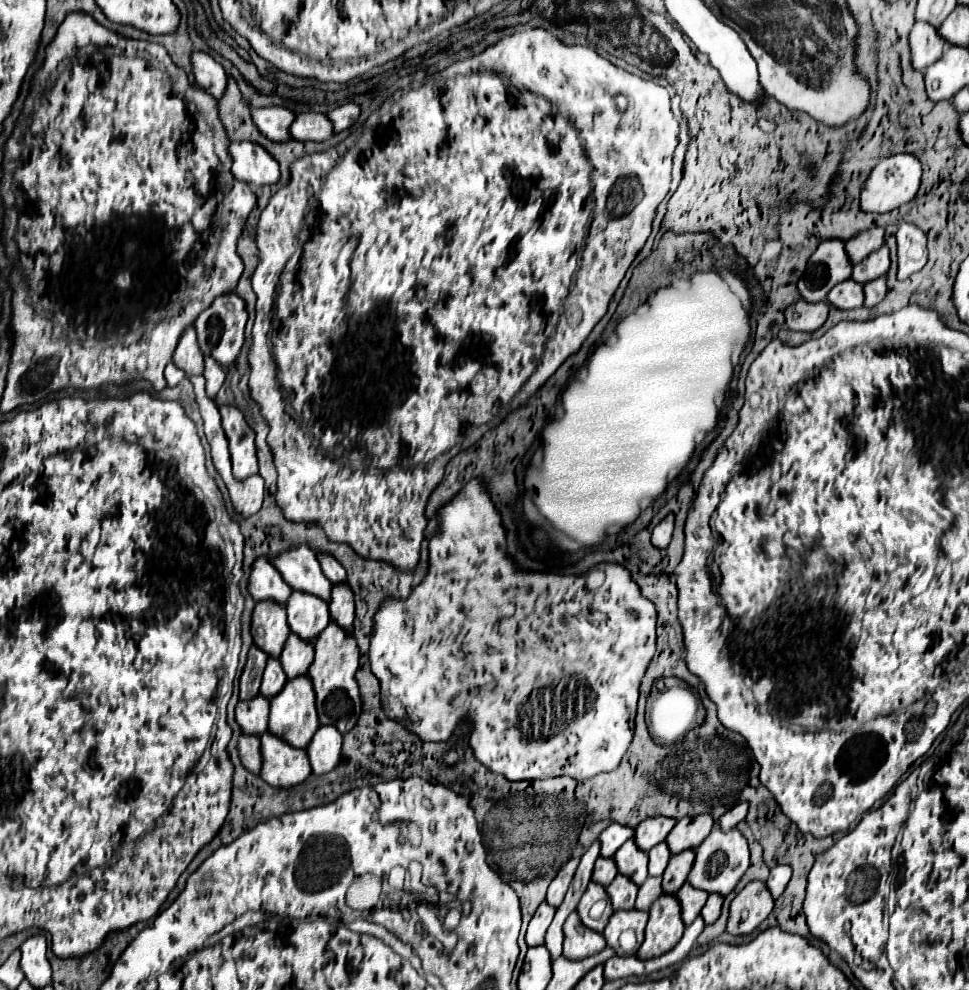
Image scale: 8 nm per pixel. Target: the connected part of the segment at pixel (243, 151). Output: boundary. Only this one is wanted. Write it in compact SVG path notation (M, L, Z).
M233 142L229 144L229 156L233 160L231 172L235 180L247 182L249 186L277 184L279 164L259 144Z

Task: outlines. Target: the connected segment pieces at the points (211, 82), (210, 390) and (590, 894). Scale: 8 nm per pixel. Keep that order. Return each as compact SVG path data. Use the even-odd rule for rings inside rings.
M193 50L191 52L191 66L193 66L193 76L195 76L197 86L201 86L213 98L223 96L225 86L227 86L227 74L219 62L215 62L205 52Z
M205 356L205 370L203 370L203 376L207 380L207 396L209 398L215 398L215 394L219 392L223 380L225 380L225 372L223 368L217 364L217 360L213 360L211 356Z
M589 882L589 886L587 886L585 894L581 896L581 900L579 900L579 904L577 904L577 914L579 914L581 922L583 922L587 928L591 928L591 930L597 930L597 932L603 932L603 928L607 926L607 920L609 920L609 916L613 914L613 908L605 908L603 916L601 916L601 918L597 918L597 920L589 916L589 910L591 910L591 906L593 906L595 902L599 902L599 900L605 900L605 898L607 898L607 892L605 892L605 888L603 888L601 884Z

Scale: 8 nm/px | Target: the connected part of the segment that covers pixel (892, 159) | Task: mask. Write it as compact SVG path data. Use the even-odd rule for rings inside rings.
M897 154L897 156L889 156L883 158L867 176L863 188L861 188L861 198L859 198L859 208L867 214L885 214L891 212L895 208L899 208L901 204L907 204L909 200L913 200L913 196L919 190L921 184L921 164L913 154Z

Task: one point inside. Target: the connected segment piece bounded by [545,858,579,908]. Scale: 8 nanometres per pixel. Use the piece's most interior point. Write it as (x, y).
(557, 888)

